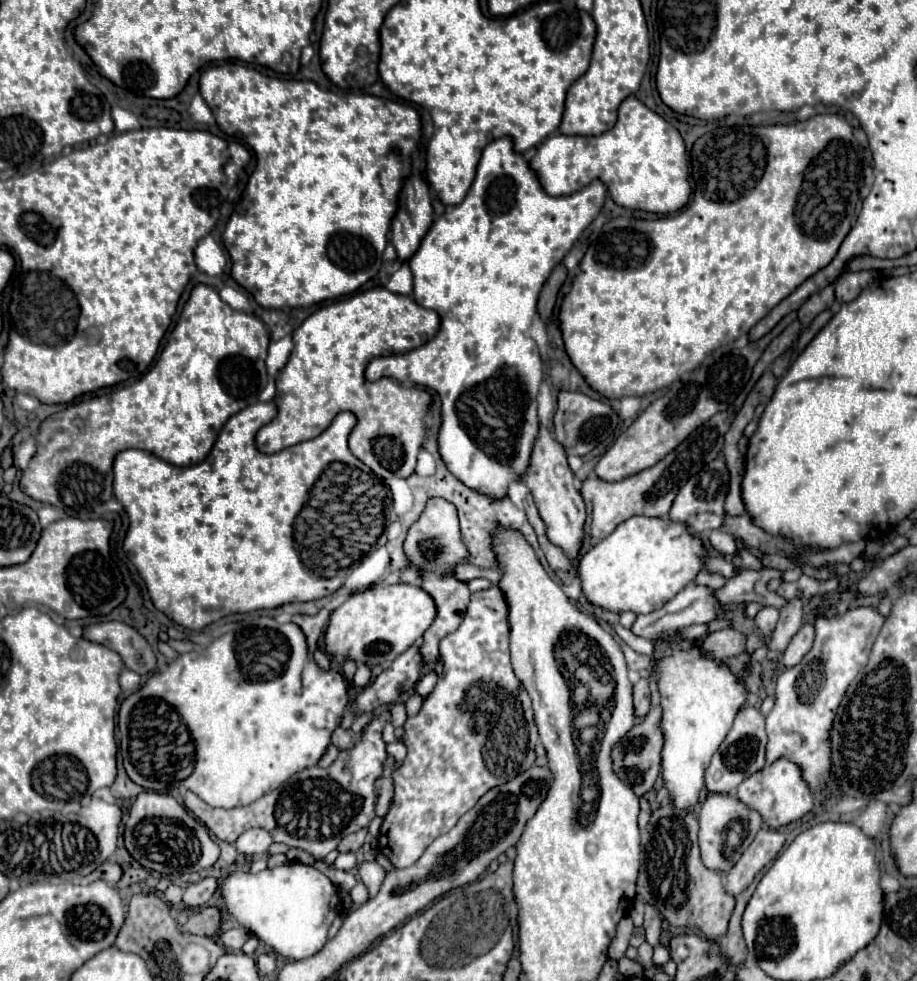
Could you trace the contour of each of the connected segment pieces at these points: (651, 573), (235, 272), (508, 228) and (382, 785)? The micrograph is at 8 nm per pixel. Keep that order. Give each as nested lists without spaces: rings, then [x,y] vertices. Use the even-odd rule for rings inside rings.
[[[632,516],[622,522],[608,538],[600,540],[590,552],[586,552],[578,562],[578,576],[582,582],[582,590],[592,604],[608,608],[612,612],[634,612],[634,614],[648,614],[658,610],[674,598],[680,590],[684,590],[698,572],[702,572],[708,560],[708,552],[704,542],[698,536],[692,536],[688,524],[672,522],[670,518],[654,518],[654,516]]]
[[[228,61],[222,66],[210,66],[200,76],[200,94],[216,116],[216,122],[222,132],[238,138],[246,146],[250,146],[256,154],[256,170],[252,172],[244,198],[236,212],[230,216],[224,230],[224,248],[232,258],[232,278],[244,286],[254,300],[264,308],[310,308],[324,300],[336,300],[340,296],[348,296],[356,292],[362,284],[374,278],[382,264],[382,252],[388,244],[390,224],[398,212],[398,200],[404,180],[412,174],[412,160],[418,150],[418,142],[422,136],[420,116],[412,106],[396,104],[390,100],[382,100],[378,96],[367,93],[336,93],[332,90],[318,88],[310,80],[284,80],[284,78],[268,78],[252,68]]]
[[[504,136],[490,142],[482,152],[474,184],[464,202],[448,208],[448,212],[432,224],[408,262],[414,274],[414,300],[440,314],[442,324],[438,334],[412,352],[374,358],[366,368],[368,380],[380,380],[382,376],[394,380],[406,378],[438,392],[442,400],[440,456],[460,482],[492,500],[506,498],[510,482],[518,482],[526,474],[540,430],[538,388],[544,368],[536,342],[530,336],[538,294],[550,272],[598,216],[606,192],[606,184],[594,180],[576,194],[550,196],[540,186],[536,172],[524,156],[514,150],[512,138]]]
[[[386,770],[378,780],[376,780],[376,794],[378,794],[378,802],[376,802],[376,814],[380,818],[386,816],[390,804],[392,804],[392,796],[394,796],[394,780],[392,780],[392,772]]]

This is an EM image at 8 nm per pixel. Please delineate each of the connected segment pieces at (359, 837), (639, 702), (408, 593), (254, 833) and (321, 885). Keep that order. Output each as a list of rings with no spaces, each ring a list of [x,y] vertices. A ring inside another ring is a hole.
[[[362,828],[350,836],[346,836],[340,844],[338,844],[338,852],[358,852],[362,848],[362,844],[366,842],[368,836],[368,828]]]
[[[640,678],[640,682],[634,684],[634,708],[636,708],[636,716],[638,718],[644,718],[646,712],[650,710],[648,678]]]
[[[412,584],[372,586],[362,592],[354,592],[342,606],[338,606],[328,622],[326,652],[344,654],[356,662],[370,666],[388,666],[396,656],[406,652],[436,618],[434,598]]]
[[[246,830],[238,840],[236,840],[236,850],[242,852],[244,856],[262,856],[268,852],[272,844],[272,836],[266,830]]]
[[[304,864],[266,868],[258,874],[236,870],[222,880],[220,890],[230,914],[288,960],[304,960],[320,952],[326,944],[328,928],[340,912],[336,886],[328,876]]]

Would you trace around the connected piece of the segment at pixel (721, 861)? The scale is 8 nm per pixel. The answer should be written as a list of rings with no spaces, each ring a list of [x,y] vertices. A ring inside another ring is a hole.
[[[708,794],[698,814],[700,814],[698,842],[700,842],[704,864],[708,868],[714,868],[714,870],[718,868],[722,872],[728,872],[734,866],[734,862],[742,856],[742,852],[756,838],[758,830],[764,824],[762,816],[756,810],[748,808],[734,794]]]

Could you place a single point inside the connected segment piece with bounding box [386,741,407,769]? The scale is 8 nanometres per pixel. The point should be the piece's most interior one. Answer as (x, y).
(398, 750)

